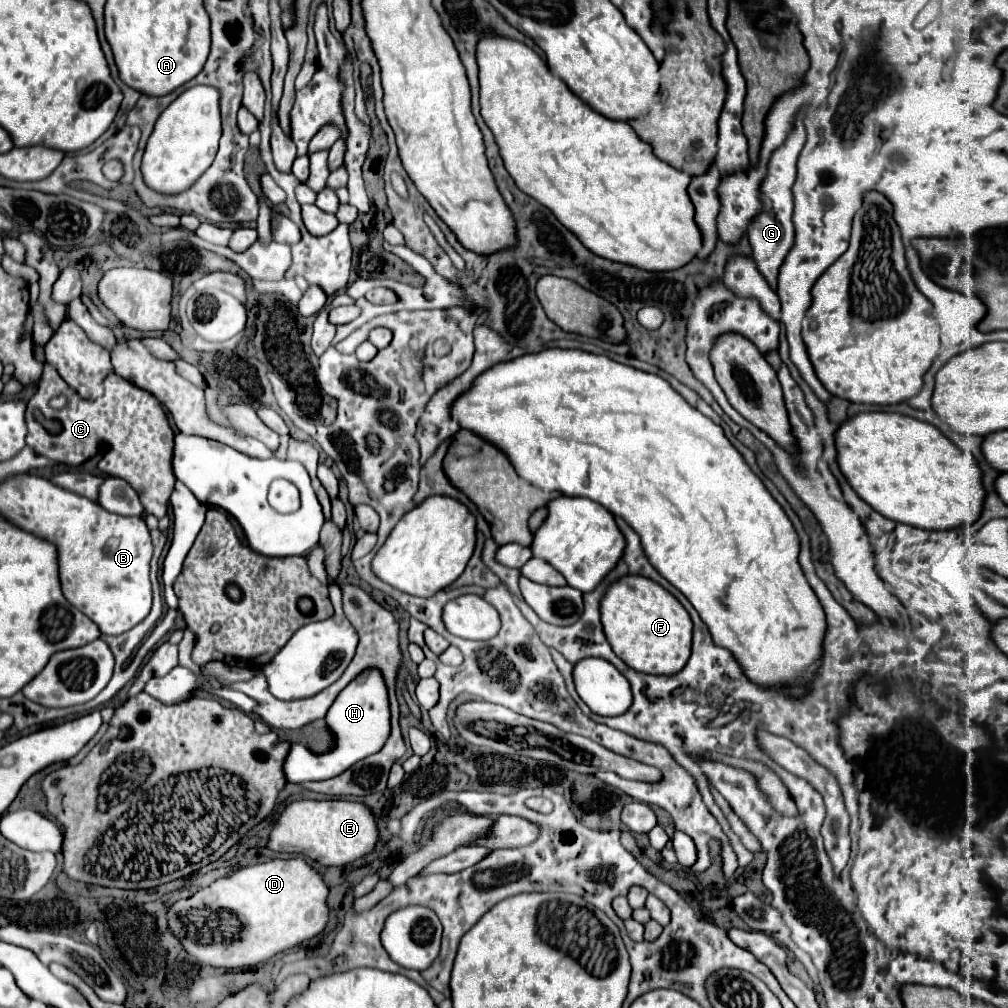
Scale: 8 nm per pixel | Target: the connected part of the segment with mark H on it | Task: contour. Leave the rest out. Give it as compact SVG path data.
M366 671L358 675L344 691L336 697L332 707L326 713L326 725L334 733L334 747L328 755L314 755L300 751L300 745L292 745L290 753L284 761L284 775L290 783L304 781L324 781L340 775L360 759L374 755L382 749L390 735L390 711L388 711L388 693L384 681L380 679L380 671Z

